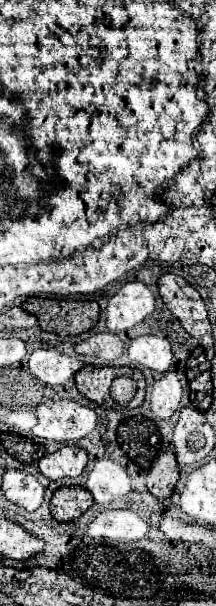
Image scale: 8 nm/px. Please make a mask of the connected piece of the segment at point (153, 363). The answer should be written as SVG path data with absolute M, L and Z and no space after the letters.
M140 336L130 342L128 360L134 366L146 366L156 372L166 372L172 364L170 342L158 336Z

